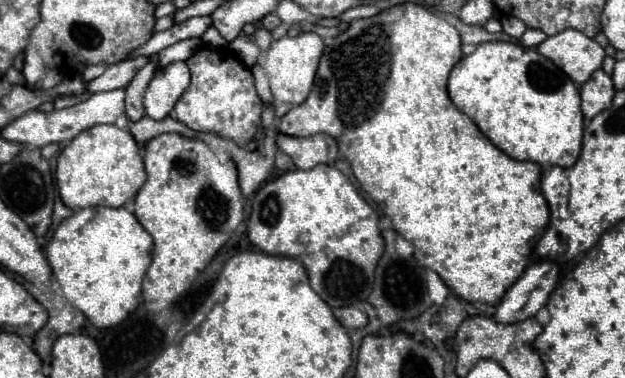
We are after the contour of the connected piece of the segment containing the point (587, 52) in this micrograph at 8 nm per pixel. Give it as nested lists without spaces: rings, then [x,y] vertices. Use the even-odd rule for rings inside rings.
[[[563,30],[537,46],[557,68],[561,68],[575,84],[583,84],[601,68],[605,50],[579,30]]]

